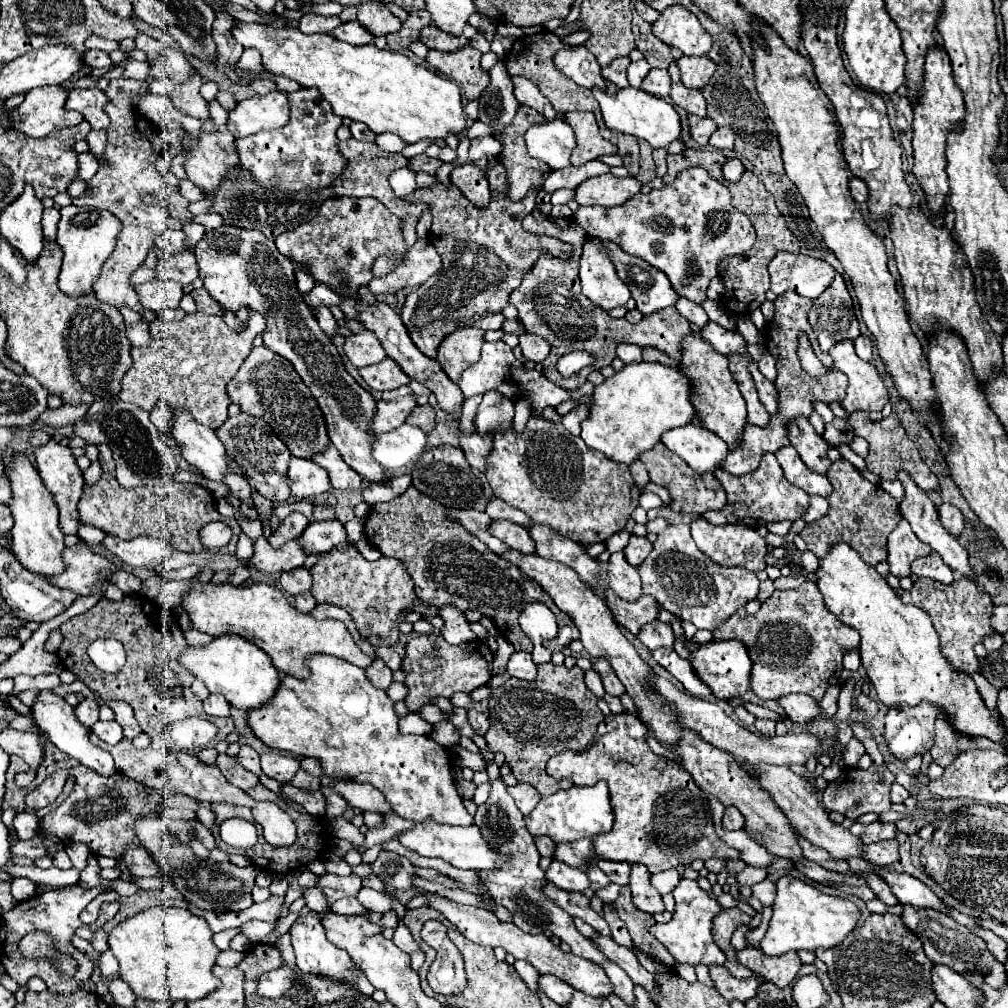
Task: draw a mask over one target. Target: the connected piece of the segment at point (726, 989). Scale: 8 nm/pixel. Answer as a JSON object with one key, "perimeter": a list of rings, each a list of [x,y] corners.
{"perimeter":[[[717,964],[709,966],[709,976],[715,988],[719,990],[719,994],[727,1002],[733,1002],[733,1000],[747,1002],[755,996],[757,986],[759,986],[757,978],[733,978],[725,966],[717,966]]]}

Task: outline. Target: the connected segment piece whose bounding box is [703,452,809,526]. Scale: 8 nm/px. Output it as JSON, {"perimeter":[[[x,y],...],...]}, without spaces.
{"perimeter":[[[767,452],[761,460],[761,466],[751,472],[745,474],[741,478],[719,470],[715,474],[715,478],[723,484],[725,492],[727,492],[727,504],[725,508],[719,512],[705,512],[703,518],[707,518],[707,522],[717,524],[717,526],[725,526],[725,524],[733,524],[733,522],[741,522],[751,526],[757,524],[765,524],[765,522],[781,522],[781,520],[797,520],[805,514],[807,504],[809,504],[809,496],[805,492],[801,492],[801,488],[789,484],[783,476],[783,470],[775,458],[775,454]]]}

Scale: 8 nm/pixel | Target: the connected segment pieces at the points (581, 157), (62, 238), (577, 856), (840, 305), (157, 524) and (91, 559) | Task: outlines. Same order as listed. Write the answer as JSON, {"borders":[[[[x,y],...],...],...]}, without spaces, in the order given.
{"borders":[[[[567,112],[563,114],[563,120],[573,128],[577,136],[577,146],[573,148],[571,156],[573,166],[581,166],[601,154],[617,154],[617,148],[601,138],[597,120],[591,112]]],[[[63,206],[61,220],[57,228],[57,244],[63,250],[63,266],[59,272],[59,290],[67,296],[79,296],[93,292],[93,284],[99,278],[103,262],[115,248],[117,234],[121,230],[121,222],[107,210],[97,208],[81,208],[81,206]]],[[[575,840],[573,844],[555,844],[553,858],[575,868],[581,868],[581,864],[585,868],[589,862],[597,860],[591,852],[591,840]]],[[[835,274],[833,284],[813,300],[807,320],[823,352],[829,352],[829,348],[841,340],[855,340],[859,336],[859,322],[841,274]]],[[[101,444],[101,446],[97,446],[97,450],[99,450],[99,462],[103,468],[103,476],[97,484],[93,484],[93,486],[87,484],[83,488],[83,496],[77,506],[81,524],[95,526],[95,528],[103,530],[105,534],[113,534],[121,540],[131,540],[137,536],[157,536],[157,538],[171,540],[173,546],[177,546],[177,550],[181,550],[181,552],[203,552],[207,548],[201,544],[201,538],[199,538],[201,528],[209,522],[223,522],[233,530],[231,542],[223,548],[213,548],[207,552],[235,554],[235,544],[237,544],[241,528],[235,518],[225,518],[215,510],[215,502],[213,502],[211,494],[197,492],[197,486],[185,488],[177,482],[173,482],[169,486],[161,486],[161,488],[143,488],[141,486],[141,488],[125,490],[115,480],[115,462],[113,462],[109,446]]],[[[81,540],[73,548],[65,548],[63,552],[65,572],[47,578],[57,588],[69,588],[79,596],[87,596],[91,586],[95,584],[101,570],[107,572],[107,578],[117,572],[117,568],[105,560],[103,556],[89,550],[89,546]]]]}

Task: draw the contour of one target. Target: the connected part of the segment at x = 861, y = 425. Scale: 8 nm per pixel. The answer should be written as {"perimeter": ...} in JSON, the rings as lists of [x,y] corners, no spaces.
{"perimeter":[[[853,412],[849,418],[847,418],[849,426],[853,428],[855,436],[861,436],[869,442],[869,454],[865,458],[865,464],[867,464],[867,470],[871,470],[873,474],[877,474],[879,478],[885,478],[885,480],[897,480],[897,470],[903,468],[911,474],[911,478],[915,480],[915,484],[927,492],[931,490],[937,490],[939,484],[937,484],[937,478],[935,474],[925,466],[925,462],[921,460],[915,444],[907,438],[897,414],[891,414],[889,418],[883,418],[881,422],[871,422],[869,420],[869,414],[867,412]]]}

